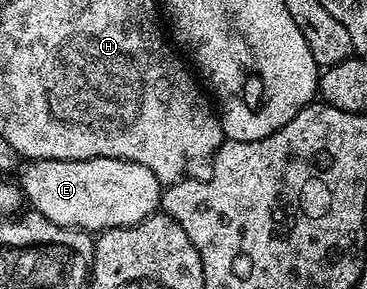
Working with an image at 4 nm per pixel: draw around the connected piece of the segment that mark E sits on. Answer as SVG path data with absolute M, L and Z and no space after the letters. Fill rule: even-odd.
M105 157L77 161L29 160L19 170L18 184L23 200L27 204L29 201L32 204L29 206L46 219L50 219L50 223L82 229L93 235L99 235L105 229L142 223L160 209L162 192L150 167L142 167L142 163Z

